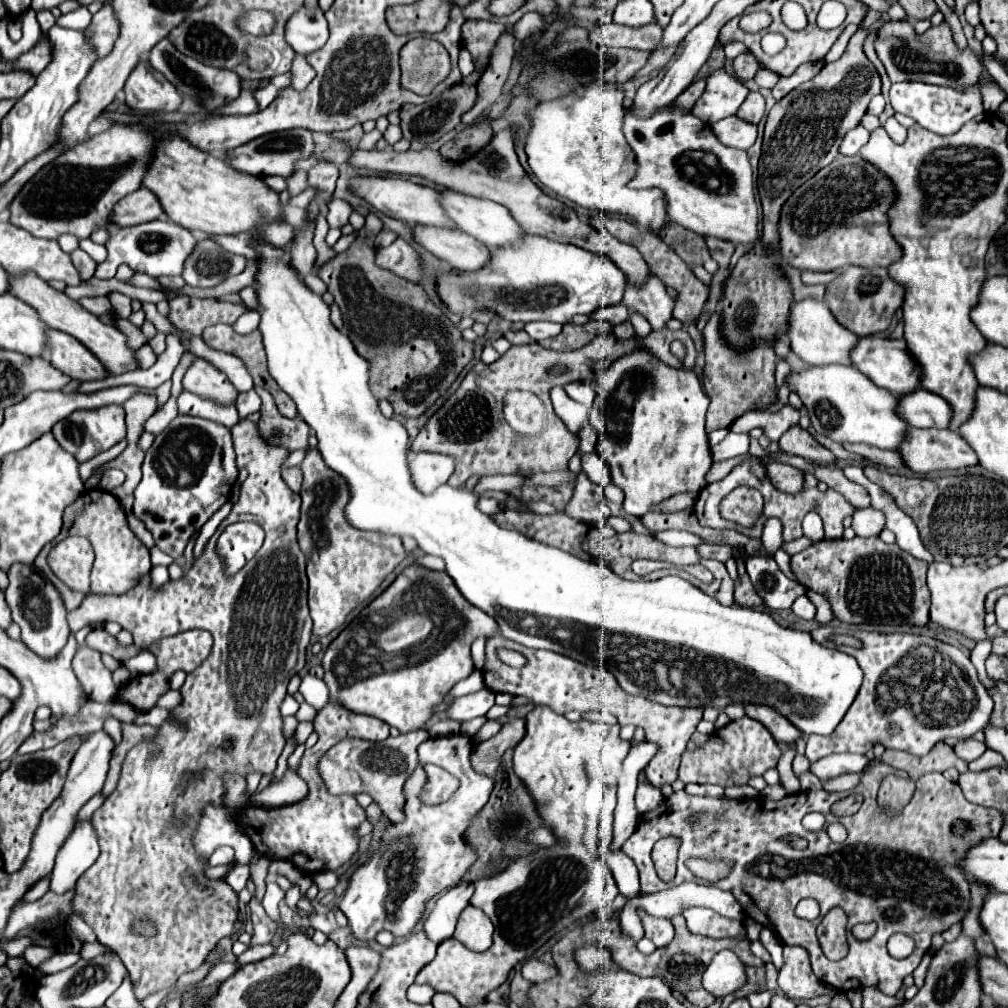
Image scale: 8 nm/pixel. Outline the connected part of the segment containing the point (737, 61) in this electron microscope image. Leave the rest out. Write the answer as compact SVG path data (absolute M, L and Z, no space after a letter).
M746 50L744 54L740 54L740 56L736 56L734 58L734 70L736 70L736 78L738 80L750 80L750 78L754 78L754 74L756 74L756 70L758 70L758 60L756 60L756 56L752 54L752 50Z

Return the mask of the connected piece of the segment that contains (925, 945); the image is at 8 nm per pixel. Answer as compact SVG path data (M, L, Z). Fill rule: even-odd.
M880 764L874 768L868 768L866 774L862 776L862 782L850 790L858 792L864 796L864 804L862 808L854 814L854 816L846 816L846 818L836 818L830 812L830 804L834 804L836 800L848 796L848 792L798 792L798 794L788 794L786 798L782 798L780 802L766 802L766 800L746 800L746 802L736 802L730 800L726 796L722 798L698 798L698 796L688 796L684 790L674 792L672 798L664 800L662 806L658 806L652 812L646 812L636 828L636 832L624 842L622 852L634 860L636 868L640 870L640 884L642 884L642 892L650 894L650 892L660 892L664 888L670 888L672 884L682 884L682 882L696 882L696 884L706 884L706 886L716 886L720 890L732 892L736 896L736 900L744 906L744 912L754 918L758 924L762 924L764 928L774 930L784 944L800 944L808 950L810 954L810 962L812 962L812 970L818 976L820 982L834 986L840 992L848 992L852 988L860 988L860 986L878 986L886 996L894 996L900 986L904 976L912 974L916 970L916 966L920 964L922 956L926 954L926 950L930 948L932 936L934 934L942 934L944 930L948 930L952 924L962 922L962 918L966 916L966 912L970 910L970 882L964 874L964 870L958 866L958 860L964 856L964 852L968 852L970 848L978 846L982 840L990 838L990 836L998 836L998 832L1004 826L1004 814L996 808L984 808L978 804L972 804L964 798L960 786L956 782L950 782L944 778L944 774L924 774L916 780L916 792L912 796L912 800L908 802L908 806L902 810L900 816L896 818L888 818L882 812L878 812L876 806L876 794L878 788L882 784L882 778L894 774L900 778L908 778L906 770L896 770L888 764ZM716 812L726 812L726 816L718 816L718 820L714 820ZM808 812L822 812L826 816L826 824L832 822L840 822L846 826L848 830L848 838L844 844L834 844L828 834L822 832L808 832L802 828L802 816ZM954 818L964 818L968 822L972 822L972 832L968 832L964 838L956 838L950 832L950 824L954 822ZM670 834L676 834L680 838L680 852L678 852L678 874L672 882L662 882L654 870L650 852L654 848L654 844ZM786 834L798 834L802 838L808 840L808 848L806 850L792 850L782 842L782 836ZM714 854L720 854L718 860L724 862L732 862L730 874L718 882L706 882L702 878L696 878L688 866L686 860L690 858L704 858L704 860L714 860ZM948 858L956 858L956 864L948 864ZM802 898L814 898L820 904L820 916L816 920L804 920L796 916L796 906ZM840 906L846 914L848 914L848 944L850 944L850 952L846 958L832 962L824 956L818 938L816 938L816 926L820 924L822 916L834 908ZM860 922L876 922L878 928L874 932L874 936L870 940L856 940L852 936L852 928ZM902 932L908 934L910 938L914 938L916 948L914 952L904 958L904 960L896 960L888 954L886 950L886 942L892 934Z

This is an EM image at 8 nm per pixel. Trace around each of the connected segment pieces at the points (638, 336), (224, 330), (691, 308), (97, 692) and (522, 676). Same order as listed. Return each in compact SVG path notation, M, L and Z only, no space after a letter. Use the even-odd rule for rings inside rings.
M632 312L630 314L630 322L632 322L632 326L634 326L634 342L638 340L644 340L648 334L650 334L650 324L648 324L648 320L642 316L642 314L638 314L638 312Z
M214 324L202 332L202 338L210 348L230 352L230 354L242 358L248 372L254 378L254 386L266 388L274 396L274 402L282 415L288 418L298 416L292 400L288 400L288 396L278 388L278 384L272 380L272 376L268 372L268 360L266 360L266 352L264 352L264 344L262 344L262 334L258 332L258 328L250 334L238 334L238 332L234 332L234 328L230 324Z
M598 216L598 218L592 220L592 224L594 224L598 230L604 230L604 228L606 228L606 230L608 230L612 236L616 236L620 242L632 244L632 246L642 254L642 258L644 258L646 264L650 266L652 274L654 274L656 278L660 278L662 284L666 284L666 286L670 286L670 288L676 288L676 290L680 292L680 296L678 296L678 300L676 300L676 306L674 306L674 318L678 318L680 322L684 322L688 334L692 336L694 344L696 344L698 354L704 356L704 350L702 350L702 348L704 348L704 344L702 344L704 340L702 340L702 332L698 330L696 322L698 322L698 316L700 316L700 312L702 312L702 306L704 306L704 302L706 302L706 298L708 298L706 286L704 286L704 284L692 274L692 270L672 252L672 248L662 242L660 236L652 236L650 232L638 230L632 222L626 222L626 220L614 218L614 216Z
M80 646L72 666L76 676L82 680L84 692L88 692L90 700L98 700L98 702L116 700L118 686L112 682L110 670L102 664L100 652L88 646Z
M496 636L492 640L486 640L486 664L482 670L486 688L492 692L506 692L512 696L526 696L532 704L544 704L550 706L556 714L566 714L570 710L606 710L618 718L620 724L636 724L644 730L646 740L658 744L656 756L646 764L644 768L644 778L648 784L654 788L662 788L666 784L672 784L676 780L680 756L686 750L686 742L690 740L692 732L696 730L696 724L702 720L702 708L668 708L660 706L652 700L646 700L644 696L630 696L626 694L616 678L594 666L580 664L572 658L560 656L550 650L532 650L522 644L516 644L508 638ZM498 648L508 648L508 650L526 650L526 666L522 668L512 668L504 664L498 658Z

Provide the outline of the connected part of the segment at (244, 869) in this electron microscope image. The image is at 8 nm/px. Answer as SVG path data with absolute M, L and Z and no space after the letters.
M234 864L232 870L226 874L226 882L238 892L246 886L250 878L250 864Z

